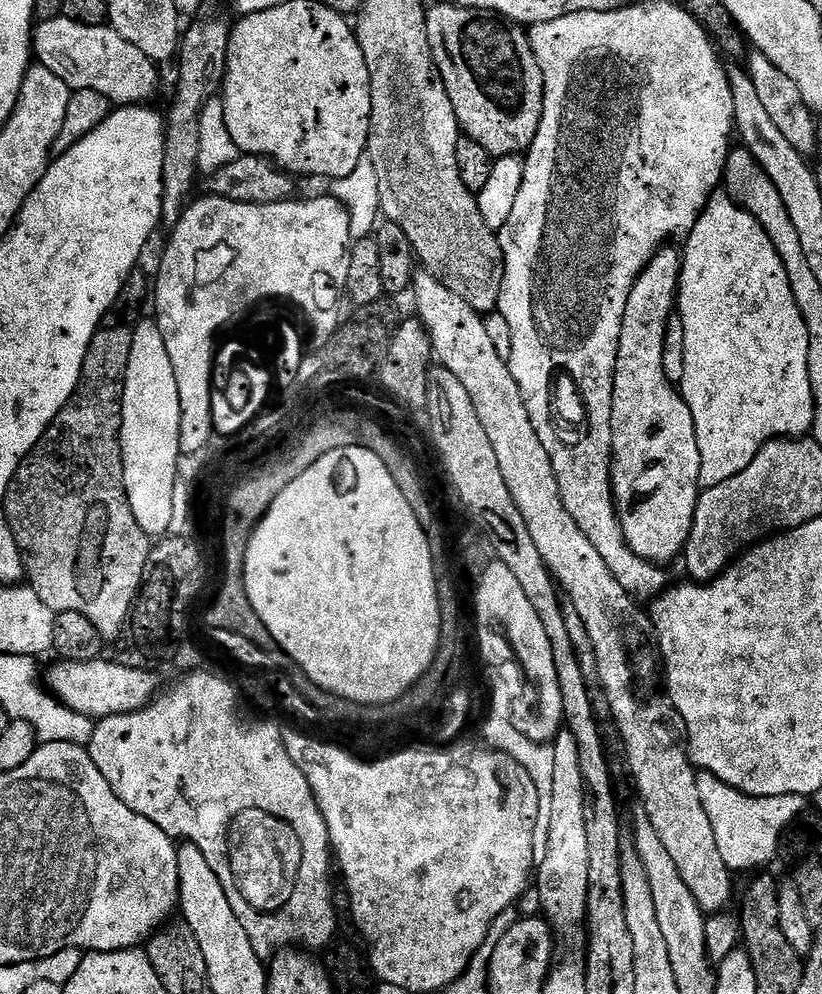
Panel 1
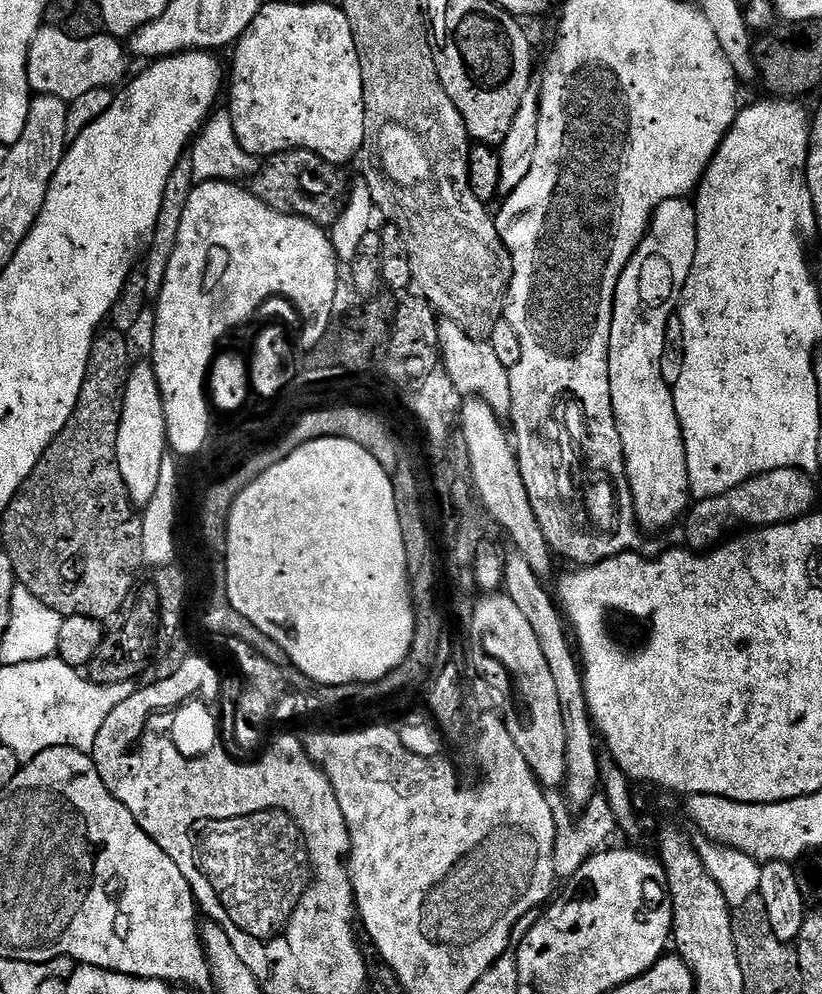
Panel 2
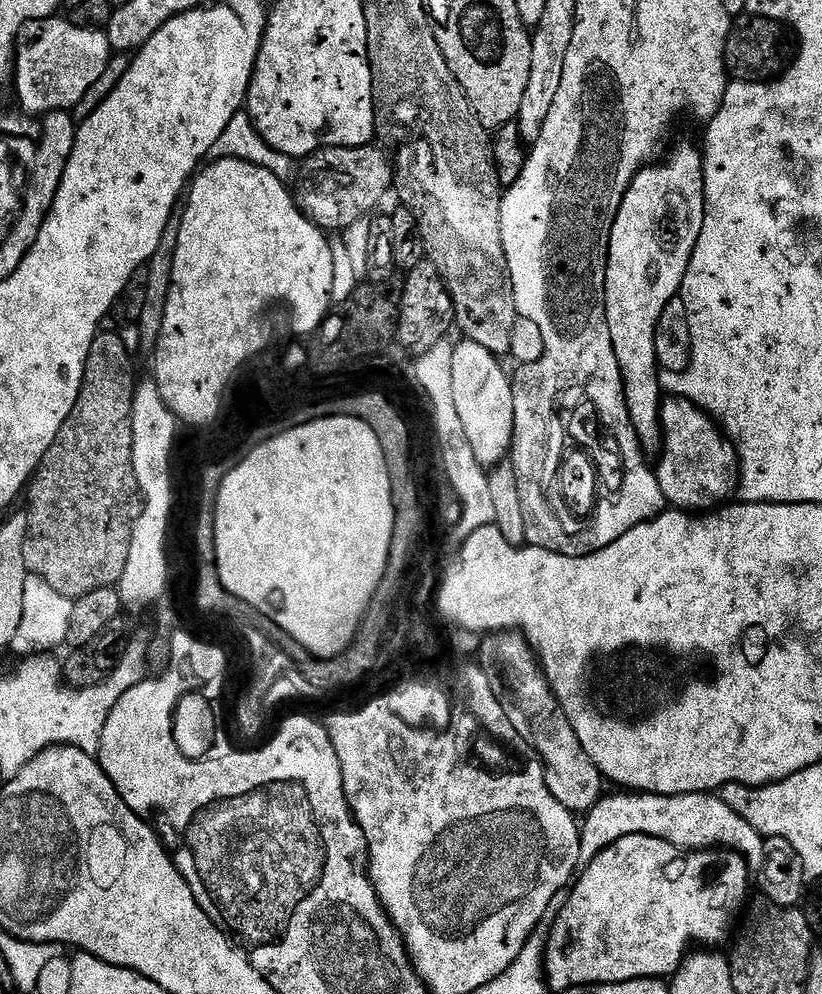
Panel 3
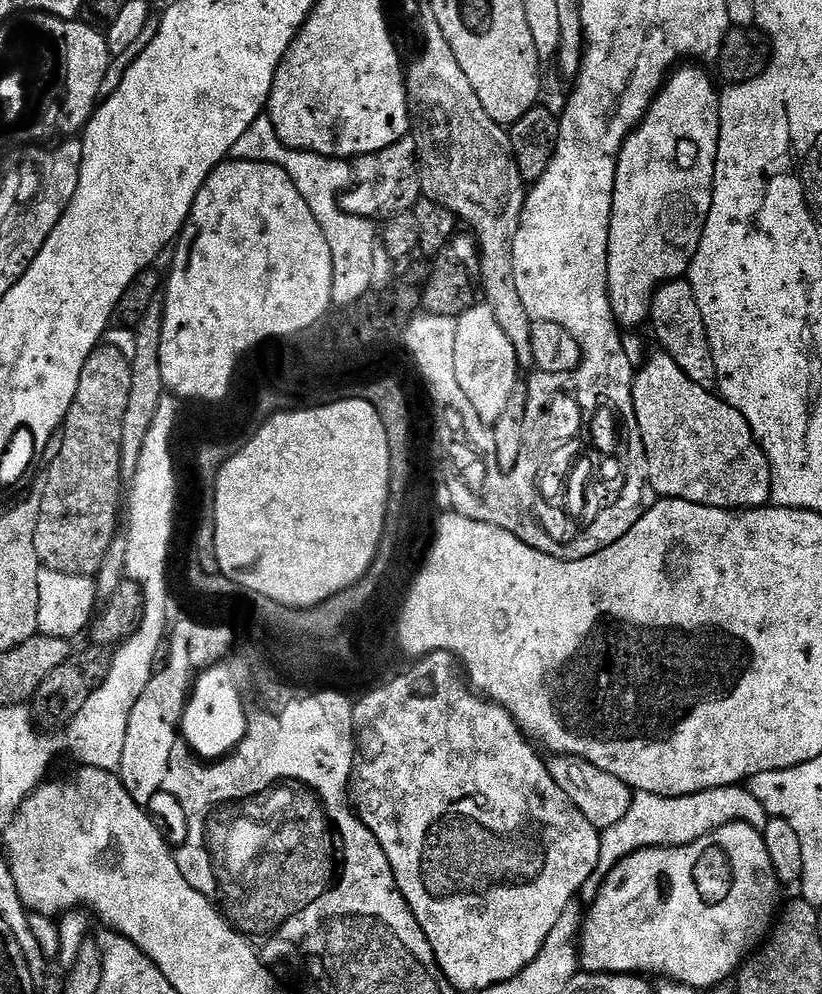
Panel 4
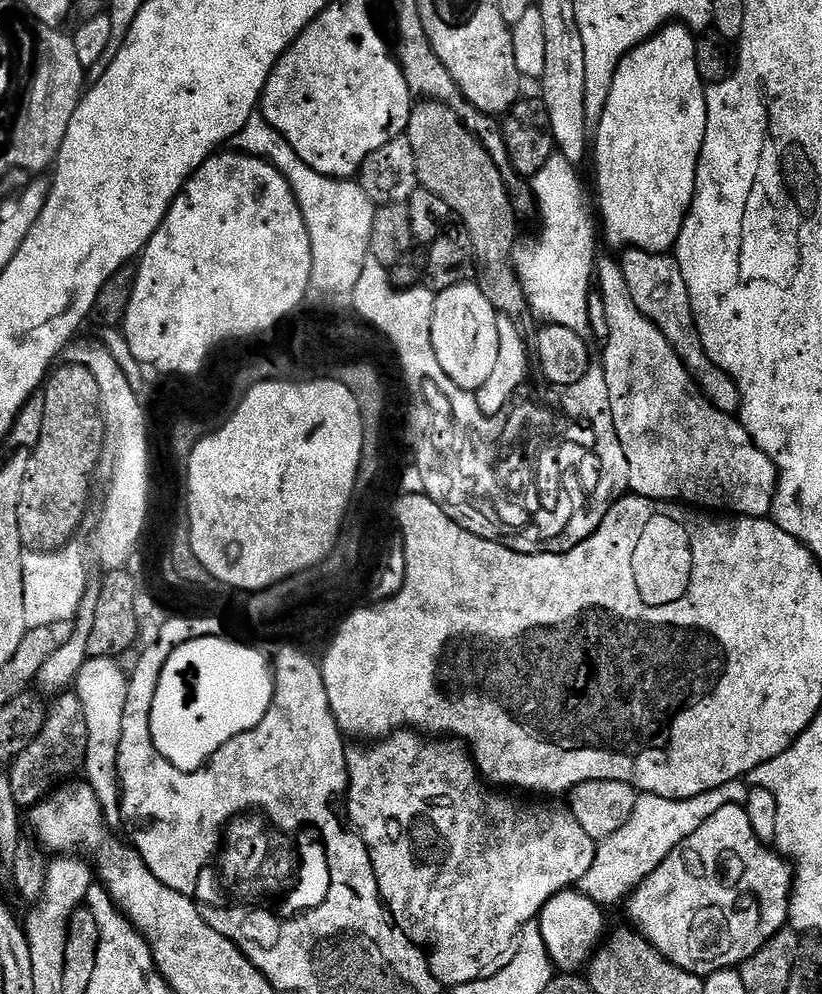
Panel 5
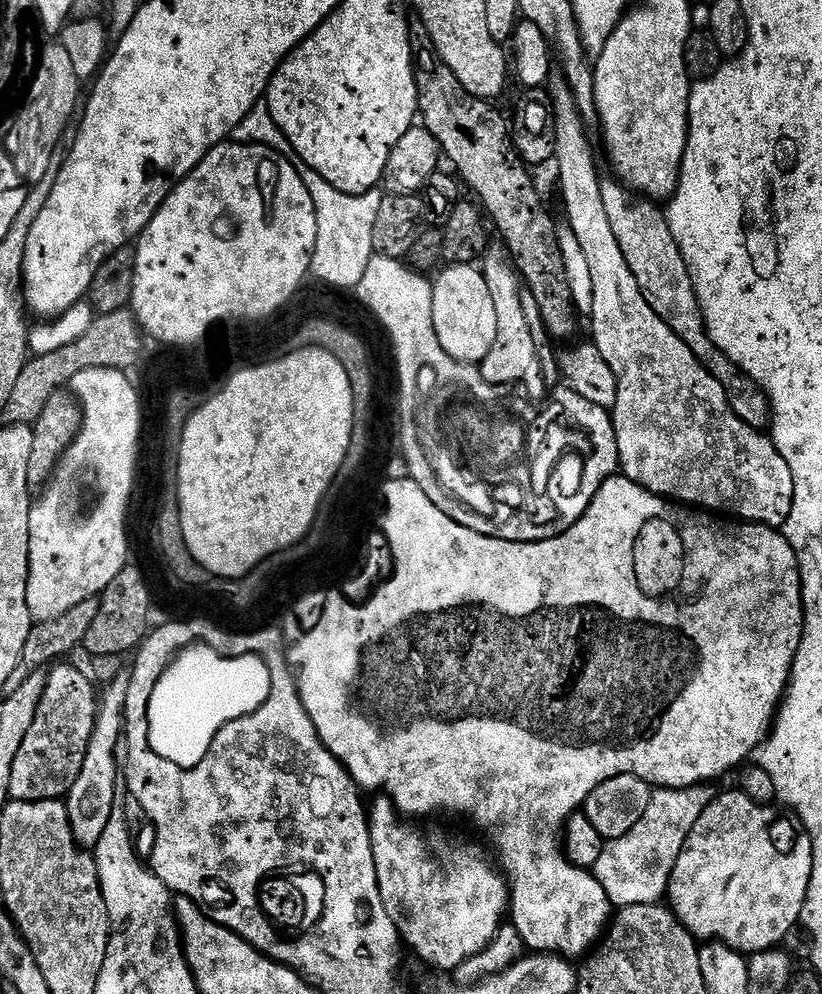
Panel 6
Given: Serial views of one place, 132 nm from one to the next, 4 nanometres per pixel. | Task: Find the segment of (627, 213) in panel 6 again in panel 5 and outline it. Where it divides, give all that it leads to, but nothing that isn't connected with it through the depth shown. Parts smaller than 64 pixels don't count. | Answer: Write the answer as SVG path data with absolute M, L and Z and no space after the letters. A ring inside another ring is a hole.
M628 248L625 253L624 257L619 257L618 263L634 298L634 306L638 306L638 310L642 310L647 320L652 321L670 341L672 349L688 367L688 372L705 398L718 410L735 413L740 406L740 389L736 387L735 380L704 352L700 335L696 333L696 319L692 317L692 303L686 278L682 278L682 270L675 255L647 252L645 248Z

